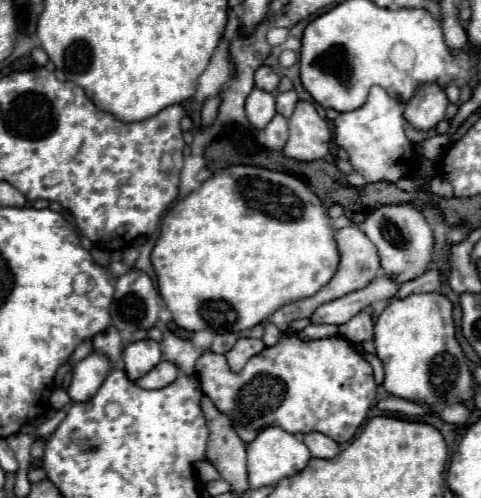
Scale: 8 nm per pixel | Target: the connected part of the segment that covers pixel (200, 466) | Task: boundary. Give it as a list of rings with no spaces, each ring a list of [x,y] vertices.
[[[200,459],[200,461],[194,463],[194,471],[196,471],[196,475],[200,477],[200,481],[214,481],[214,479],[220,479],[220,475],[214,471],[214,467],[210,467],[210,463],[206,463],[204,459]]]

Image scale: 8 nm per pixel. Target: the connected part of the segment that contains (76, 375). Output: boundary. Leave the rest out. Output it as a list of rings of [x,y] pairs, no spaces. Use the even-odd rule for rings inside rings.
[[[90,353],[86,359],[76,363],[72,369],[72,381],[68,387],[70,401],[72,403],[90,401],[100,389],[100,385],[104,383],[110,369],[112,369],[110,361],[98,353]]]

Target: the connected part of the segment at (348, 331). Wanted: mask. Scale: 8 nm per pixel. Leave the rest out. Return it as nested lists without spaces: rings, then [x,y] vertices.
[[[366,307],[360,311],[354,319],[338,327],[340,335],[348,339],[350,343],[360,343],[360,341],[372,341],[374,337],[374,323],[372,323],[372,307]]]

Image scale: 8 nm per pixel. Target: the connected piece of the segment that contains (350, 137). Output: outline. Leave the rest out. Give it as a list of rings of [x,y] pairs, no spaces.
[[[372,87],[366,105],[356,111],[340,113],[334,121],[336,143],[348,153],[350,163],[358,169],[360,175],[366,177],[368,183],[374,181],[390,181],[410,175],[412,161],[416,157],[414,145],[404,135],[404,119],[402,119],[404,105],[386,95],[382,87]]]

